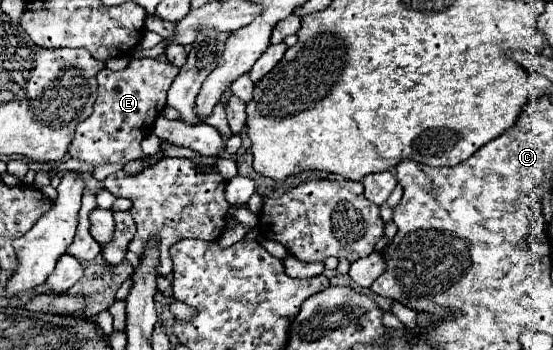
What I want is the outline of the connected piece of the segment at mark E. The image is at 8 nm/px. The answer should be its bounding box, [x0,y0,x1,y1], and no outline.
[69,59,179,165]

